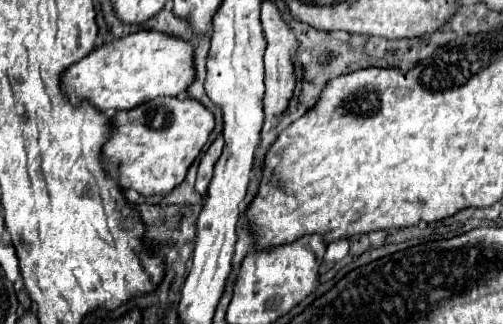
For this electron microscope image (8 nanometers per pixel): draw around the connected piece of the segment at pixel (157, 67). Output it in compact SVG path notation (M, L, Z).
M138 30L134 34L128 34L124 38L112 40L108 44L102 44L100 48L92 50L88 56L84 56L80 62L72 64L64 72L62 90L68 94L68 98L76 104L82 100L92 102L100 112L118 112L118 110L132 110L144 102L150 102L160 96L178 96L184 92L196 78L194 70L194 48L182 38L160 32L160 30Z

